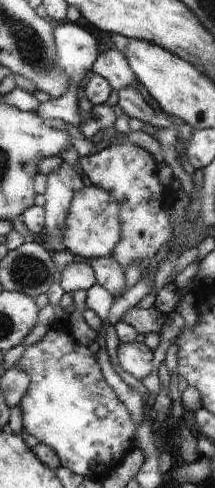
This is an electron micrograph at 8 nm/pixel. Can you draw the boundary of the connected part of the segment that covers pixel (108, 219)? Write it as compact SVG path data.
M96 184L83 186L74 193L67 208L62 225L62 241L66 249L74 256L79 255L85 261L112 255L112 249L121 237L121 222L118 217L118 201L102 187Z

